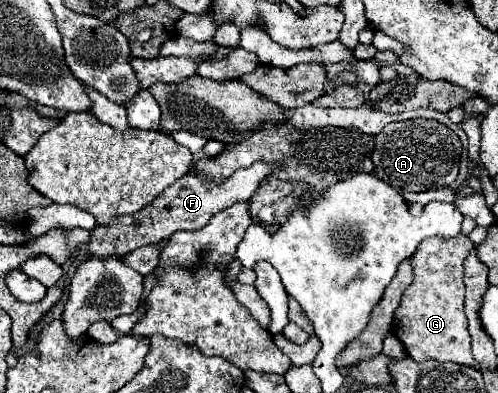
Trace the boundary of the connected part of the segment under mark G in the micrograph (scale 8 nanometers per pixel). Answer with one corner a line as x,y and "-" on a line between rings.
458,233
456,237
430,237
424,239
416,253
412,255
414,265
414,281
404,291
402,301
394,313
392,321
392,335
396,335
408,355
416,361
452,361
466,367
478,367
478,363
472,357
470,349
470,333
468,323
464,315
464,273
462,263
468,257
468,253
474,249
472,241

